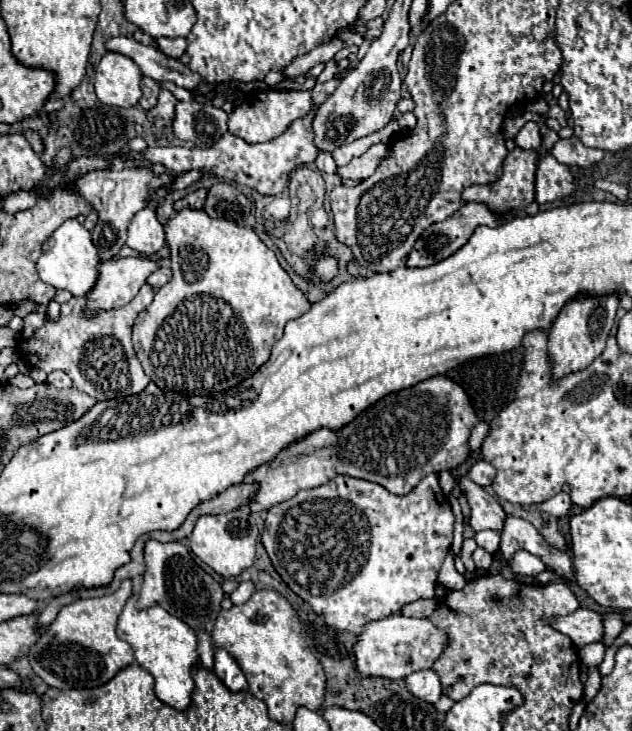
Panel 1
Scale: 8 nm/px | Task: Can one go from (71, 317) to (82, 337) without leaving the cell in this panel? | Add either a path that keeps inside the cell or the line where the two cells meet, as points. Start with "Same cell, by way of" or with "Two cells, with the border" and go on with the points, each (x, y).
Same cell, by way of (76, 327)

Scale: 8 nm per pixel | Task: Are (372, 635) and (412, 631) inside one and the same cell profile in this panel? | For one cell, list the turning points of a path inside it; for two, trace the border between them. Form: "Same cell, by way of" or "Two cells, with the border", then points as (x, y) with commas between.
Same cell, by way of (392, 635)

